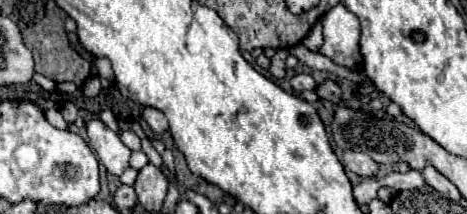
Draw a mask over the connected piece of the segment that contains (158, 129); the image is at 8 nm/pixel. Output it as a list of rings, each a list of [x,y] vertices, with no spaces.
[[[145,108],[143,110],[143,118],[145,118],[145,122],[149,124],[149,128],[155,134],[161,134],[161,132],[165,132],[169,128],[165,114],[161,110],[157,110],[157,108]]]

